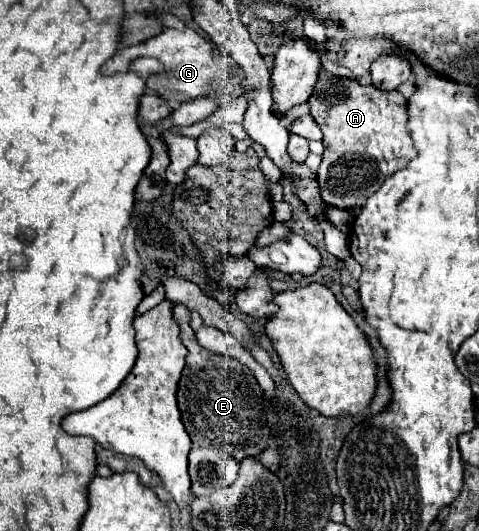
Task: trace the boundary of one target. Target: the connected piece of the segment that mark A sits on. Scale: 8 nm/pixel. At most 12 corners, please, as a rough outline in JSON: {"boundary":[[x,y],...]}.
{"boundary":[[319,78],[329,206],[361,208],[417,156],[401,92]]}

